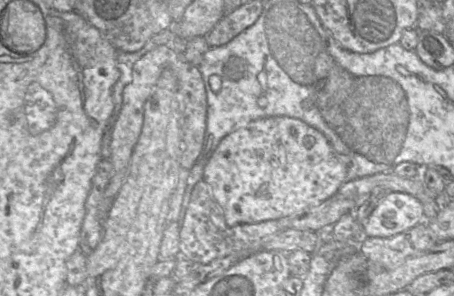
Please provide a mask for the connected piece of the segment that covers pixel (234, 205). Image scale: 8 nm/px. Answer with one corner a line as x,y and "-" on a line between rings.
276,116
252,121
245,127
225,137
206,165
203,173
203,181
210,186
215,200
223,211
226,223
229,226
235,226
239,224
277,220
301,211
309,211
310,209
320,206
323,202
333,197
338,192
340,187
346,182
347,173
351,165
352,160
348,156
337,152
327,140
325,135
319,130
296,118

